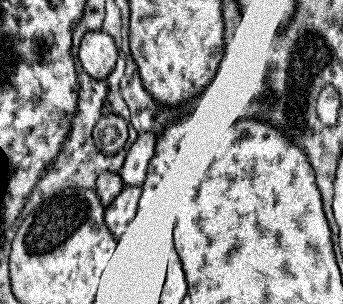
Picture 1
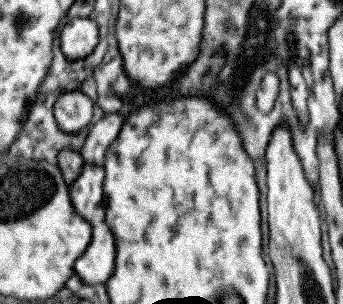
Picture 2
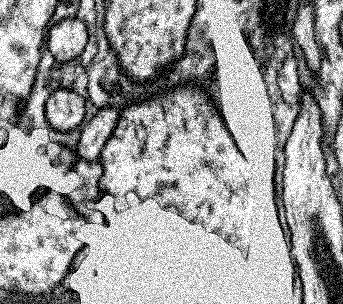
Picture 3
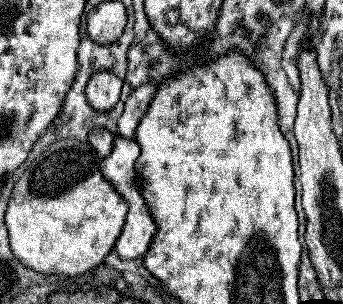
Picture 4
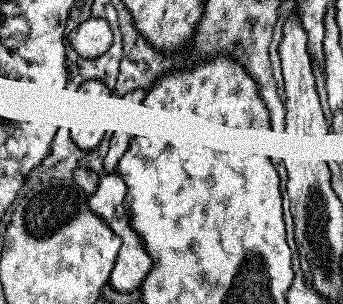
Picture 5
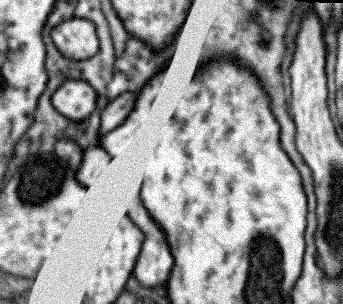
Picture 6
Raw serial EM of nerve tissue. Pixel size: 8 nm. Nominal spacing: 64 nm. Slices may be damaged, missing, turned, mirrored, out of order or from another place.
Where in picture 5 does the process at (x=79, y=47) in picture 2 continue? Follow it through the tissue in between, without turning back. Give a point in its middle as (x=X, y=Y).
(x=92, y=37)

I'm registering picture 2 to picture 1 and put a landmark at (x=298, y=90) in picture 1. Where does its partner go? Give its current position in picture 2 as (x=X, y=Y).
(x=240, y=81)

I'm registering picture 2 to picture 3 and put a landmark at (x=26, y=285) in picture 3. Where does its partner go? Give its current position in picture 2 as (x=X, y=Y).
(x=30, y=286)

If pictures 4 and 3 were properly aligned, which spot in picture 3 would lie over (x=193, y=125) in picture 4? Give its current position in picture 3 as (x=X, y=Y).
(x=159, y=143)

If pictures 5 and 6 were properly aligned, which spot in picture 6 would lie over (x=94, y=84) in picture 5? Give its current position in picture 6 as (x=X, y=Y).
(x=77, y=88)

